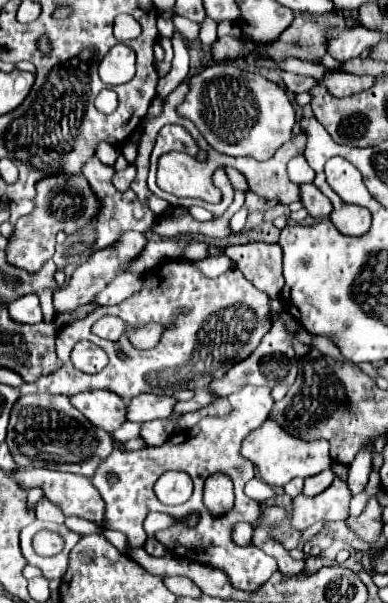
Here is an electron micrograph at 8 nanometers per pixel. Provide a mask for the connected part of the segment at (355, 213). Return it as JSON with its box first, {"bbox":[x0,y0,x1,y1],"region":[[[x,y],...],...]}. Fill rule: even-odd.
{"bbox":[313,175,371,235],"region":[[[317,175],[313,183],[325,193],[325,197],[331,199],[333,211],[331,211],[329,217],[331,217],[333,225],[343,235],[363,235],[363,233],[367,233],[367,229],[371,227],[371,213],[367,209],[341,201],[341,197],[327,185],[323,175]]]}

